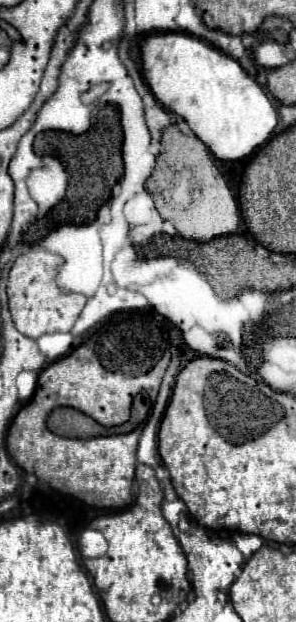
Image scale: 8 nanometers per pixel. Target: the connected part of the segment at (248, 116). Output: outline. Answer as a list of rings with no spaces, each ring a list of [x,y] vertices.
[[[182,32],[148,36],[142,46],[142,76],[156,100],[182,116],[218,160],[244,160],[276,128],[278,112],[242,66],[212,44]]]

